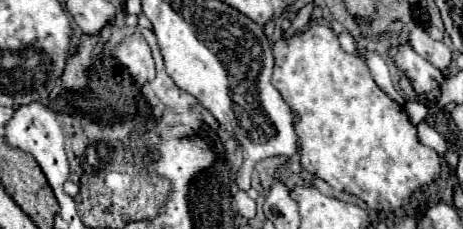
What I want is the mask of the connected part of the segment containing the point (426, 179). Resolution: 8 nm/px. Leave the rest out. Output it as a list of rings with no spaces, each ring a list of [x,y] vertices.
[[[311,23],[307,31],[293,35],[289,41],[279,39],[273,45],[273,55],[275,69],[271,83],[285,103],[289,103],[293,115],[297,115],[295,131],[301,167],[305,171],[327,181],[333,189],[363,199],[369,209],[379,213],[395,213],[403,209],[415,191],[433,185],[439,179],[441,159],[437,151],[419,143],[407,111],[377,87],[363,59],[349,55],[339,47],[337,35],[327,25]]]

